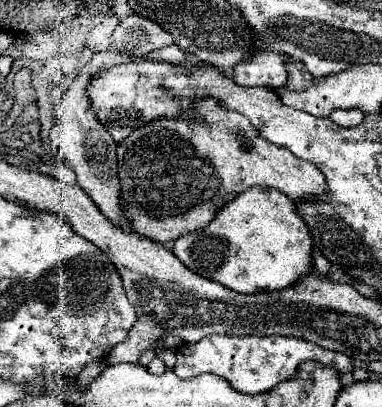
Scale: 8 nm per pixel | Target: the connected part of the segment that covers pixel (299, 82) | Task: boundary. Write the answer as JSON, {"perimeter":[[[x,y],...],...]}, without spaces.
{"perimeter":[[[290,59],[286,63],[286,69],[288,69],[288,83],[286,83],[286,87],[290,91],[304,91],[304,89],[308,89],[314,83],[314,77],[306,71],[304,63],[300,63],[296,59]]]}

